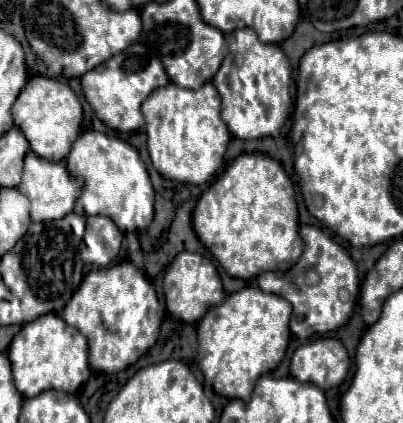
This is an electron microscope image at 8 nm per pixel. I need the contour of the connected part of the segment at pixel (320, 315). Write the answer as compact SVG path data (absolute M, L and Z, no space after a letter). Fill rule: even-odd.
M302 225L300 237L304 239L304 253L300 257L300 263L284 275L276 273L260 273L258 275L258 287L262 291L276 293L292 303L292 319L290 319L290 331L298 339L308 339L314 333L328 333L338 327L342 327L354 309L360 279L354 259L346 249L342 249L336 241L332 241L328 235L324 235L318 227ZM346 293L346 299L342 297Z

